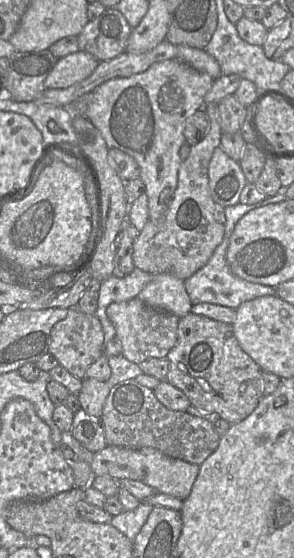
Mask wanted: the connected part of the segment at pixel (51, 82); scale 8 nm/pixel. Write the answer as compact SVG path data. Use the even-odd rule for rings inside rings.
M78 50L59 58L44 81L46 89L64 89L90 76L99 61L90 53Z

